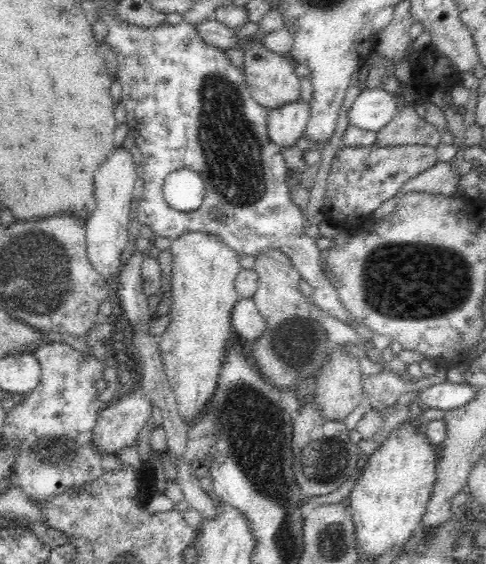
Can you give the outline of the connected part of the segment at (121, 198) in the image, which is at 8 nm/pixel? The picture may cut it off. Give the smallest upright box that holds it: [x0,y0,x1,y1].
[85,146,138,279]

